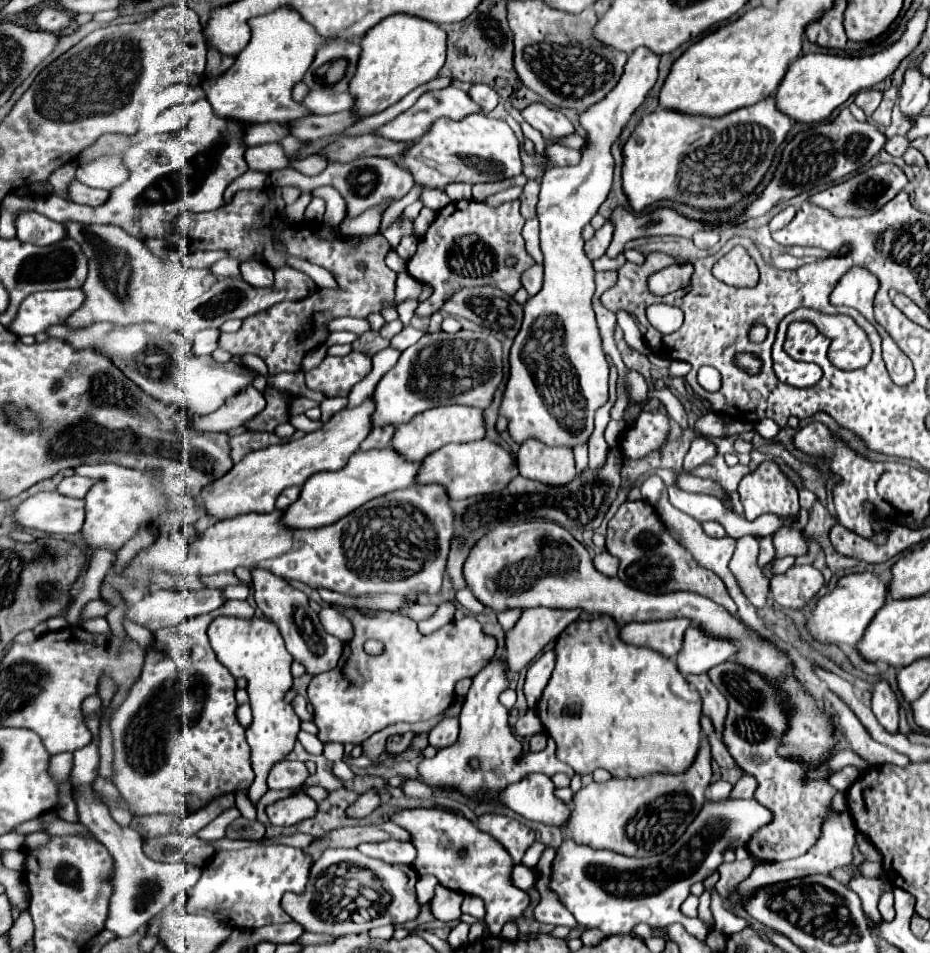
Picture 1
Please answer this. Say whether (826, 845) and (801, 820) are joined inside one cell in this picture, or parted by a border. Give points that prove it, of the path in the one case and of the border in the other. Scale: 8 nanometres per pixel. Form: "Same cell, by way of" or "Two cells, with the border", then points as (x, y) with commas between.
Two cells, with the border (759, 862), (782, 862), (791, 858), (801, 857), (822, 836), (824, 823), (832, 815), (836, 816), (840, 813)

